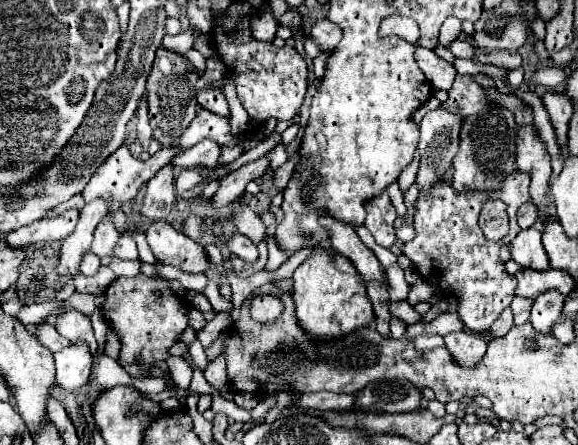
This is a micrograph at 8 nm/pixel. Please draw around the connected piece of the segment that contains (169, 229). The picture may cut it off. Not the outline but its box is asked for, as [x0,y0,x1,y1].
[147,220,207,274]

